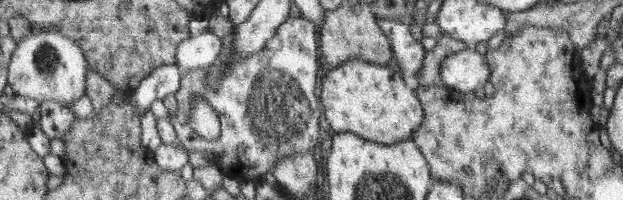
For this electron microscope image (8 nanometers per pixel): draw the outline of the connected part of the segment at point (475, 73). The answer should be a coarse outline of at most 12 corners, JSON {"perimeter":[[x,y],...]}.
{"perimeter":[[472,47],[435,61],[453,90],[477,91],[491,82],[484,55]]}

